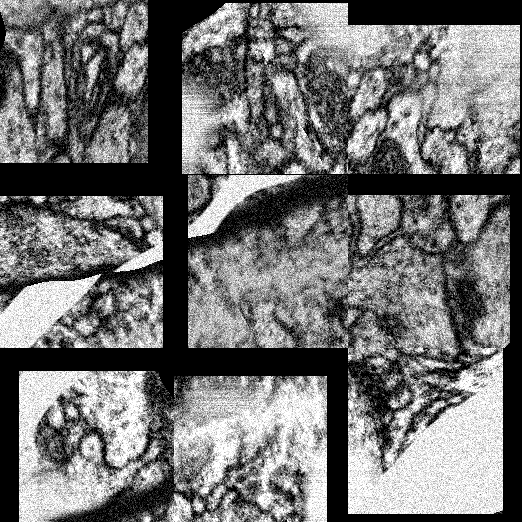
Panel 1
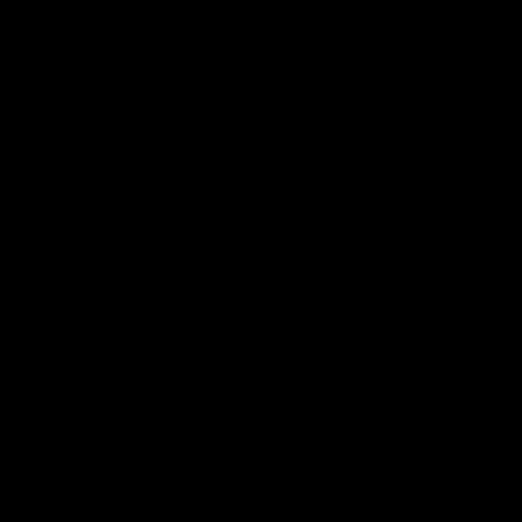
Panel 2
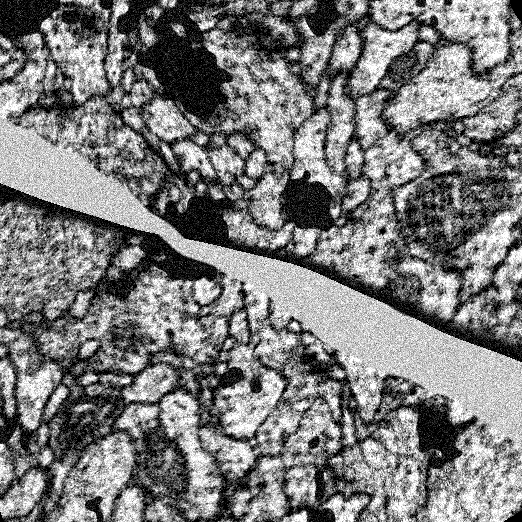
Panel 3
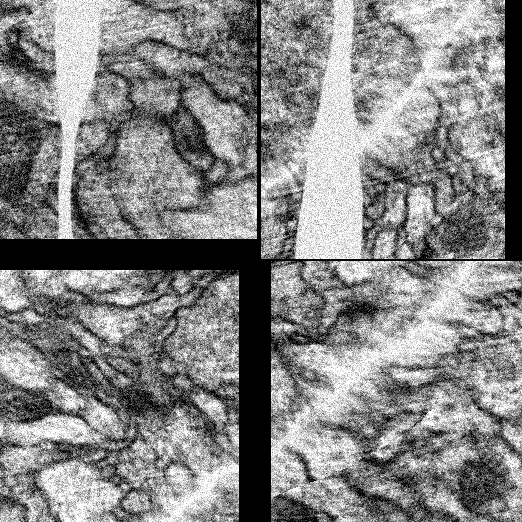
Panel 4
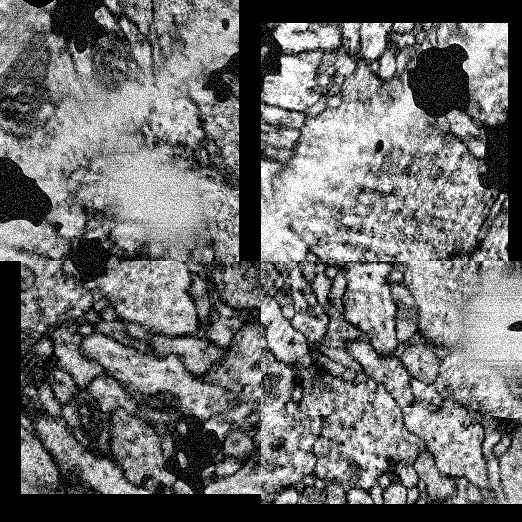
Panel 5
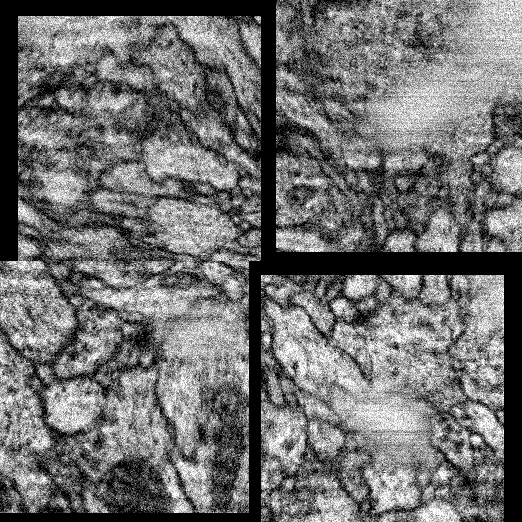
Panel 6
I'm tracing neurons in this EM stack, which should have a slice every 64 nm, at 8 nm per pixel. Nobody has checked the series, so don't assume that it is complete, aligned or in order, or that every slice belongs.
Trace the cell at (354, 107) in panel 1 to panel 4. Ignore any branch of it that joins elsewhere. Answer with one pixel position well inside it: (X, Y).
(103, 419)

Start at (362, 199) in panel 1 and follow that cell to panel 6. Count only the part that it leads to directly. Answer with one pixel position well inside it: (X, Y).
(166, 297)

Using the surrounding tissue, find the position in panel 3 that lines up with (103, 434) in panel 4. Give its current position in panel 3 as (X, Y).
(174, 376)

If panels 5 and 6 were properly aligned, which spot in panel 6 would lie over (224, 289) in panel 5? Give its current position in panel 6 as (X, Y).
(107, 234)

